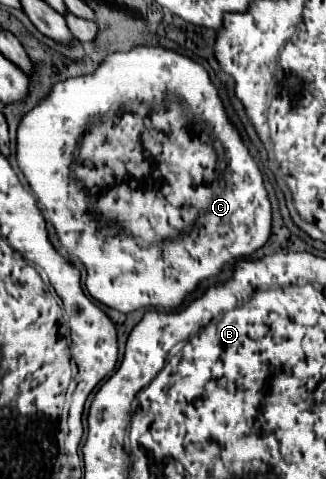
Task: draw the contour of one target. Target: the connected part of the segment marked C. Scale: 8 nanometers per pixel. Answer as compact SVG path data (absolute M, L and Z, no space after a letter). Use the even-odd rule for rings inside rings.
M135 47L127 53L113 53L95 71L95 75L75 77L75 79L67 79L63 83L57 83L53 87L51 95L39 107L35 107L31 113L27 113L19 125L19 131L17 131L17 165L23 171L39 207L45 211L45 215L53 223L61 247L65 247L75 257L79 257L79 261L85 265L85 269L87 269L85 285L87 285L87 291L91 293L91 297L95 297L99 303L103 303L111 309L117 309L121 313L131 313L131 311L141 309L141 307L173 309L173 307L181 305L185 295L195 291L199 281L217 275L225 265L233 265L235 261L249 257L259 247L263 247L269 239L271 203L269 203L267 191L263 187L263 177L261 177L257 163L247 153L247 147L243 145L237 129L229 123L225 109L223 109L223 103L217 95L217 89L209 81L207 71L199 63L195 63L193 59L189 59L185 55L177 55L175 51L169 51L169 49ZM153 101L163 101L163 105L151 109L149 103L153 103ZM133 103L141 103L147 109L141 113L131 113ZM149 139L165 139L159 145L161 151L151 151ZM217 143L221 143L221 147L225 149L225 167L223 167L223 173L219 171L219 175L223 179L221 187L219 187L219 181L215 177Z

